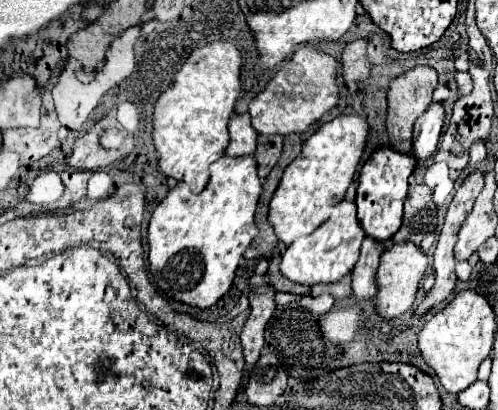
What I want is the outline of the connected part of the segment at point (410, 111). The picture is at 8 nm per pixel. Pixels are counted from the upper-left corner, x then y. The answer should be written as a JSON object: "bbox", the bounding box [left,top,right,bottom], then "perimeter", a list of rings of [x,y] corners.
{"bbox":[386,66,438,154],"perimeter":[[[416,66],[412,70],[408,70],[406,74],[394,78],[390,82],[390,90],[388,90],[388,120],[386,120],[386,128],[390,134],[390,144],[394,150],[408,154],[412,150],[412,128],[418,116],[422,116],[428,106],[432,104],[432,92],[438,84],[438,74],[434,72],[434,68],[430,66]]]}

